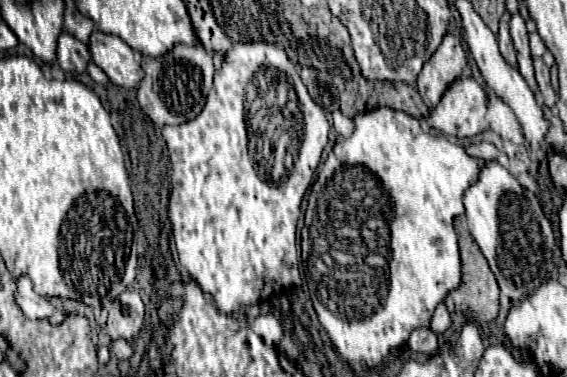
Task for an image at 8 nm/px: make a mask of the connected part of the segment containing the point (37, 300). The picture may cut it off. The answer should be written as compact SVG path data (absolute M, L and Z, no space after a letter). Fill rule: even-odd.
M26 275L16 279L16 303L22 313L30 319L50 319L52 323L60 323L64 319L64 311L60 311L56 301L50 301L32 289L32 283Z

